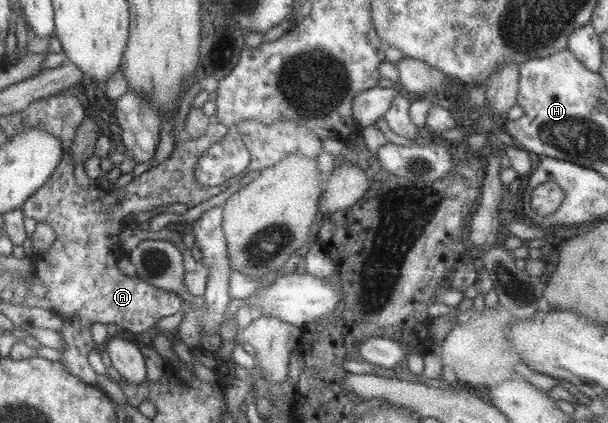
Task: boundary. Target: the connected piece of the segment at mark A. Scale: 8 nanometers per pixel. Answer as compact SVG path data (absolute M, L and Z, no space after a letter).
M211 120L206 131L199 138L183 137L174 144L173 150L166 160L154 168L146 170L140 176L132 178L124 186L112 189L107 193L100 193L96 185L92 184L87 188L78 187L72 174L71 157L69 153L64 153L50 177L21 205L23 217L30 217L34 224L46 224L55 233L55 238L50 247L43 250L42 255L37 255L38 261L32 261L34 277L38 278L42 286L46 288L44 298L51 304L51 313L55 313L62 320L59 333L64 345L62 345L62 349L57 349L60 353L59 362L68 373L75 375L84 383L95 385L101 381L87 362L88 355L94 351L94 343L90 339L92 325L114 324L117 329L122 327L132 334L140 334L153 327L162 317L169 317L180 311L184 302L178 295L149 285L137 276L127 277L120 272L116 262L120 258L120 254L123 253L123 249L118 245L117 235L125 227L124 217L129 213L150 211L153 208L166 206L170 203L183 203L189 208L218 194L223 186L210 187L198 183L194 175L194 166L200 155L211 146L211 143L220 141L226 132L227 127L225 125Z

